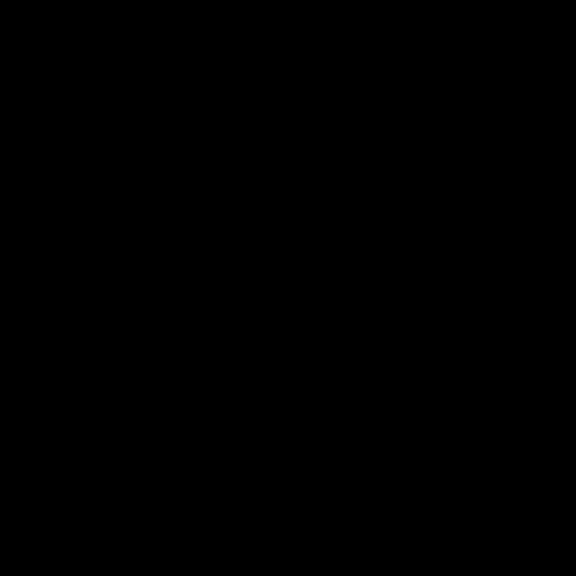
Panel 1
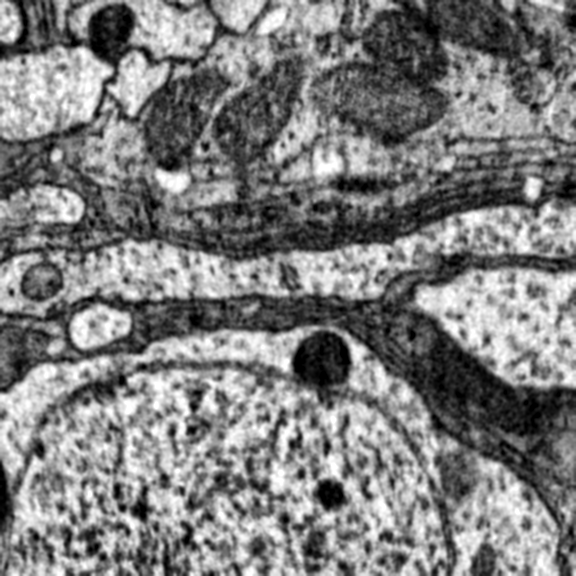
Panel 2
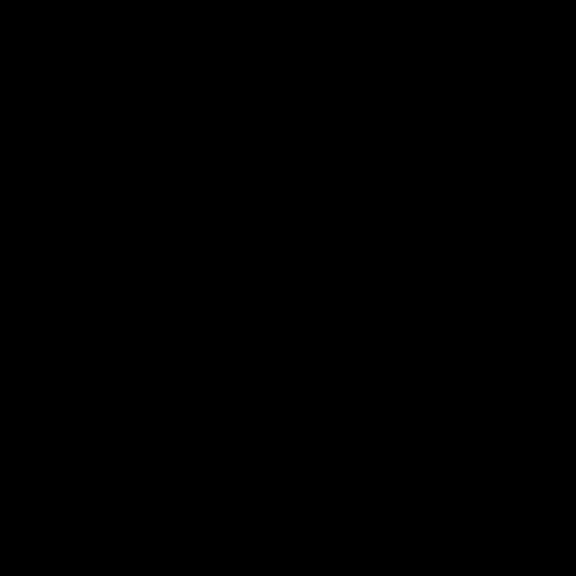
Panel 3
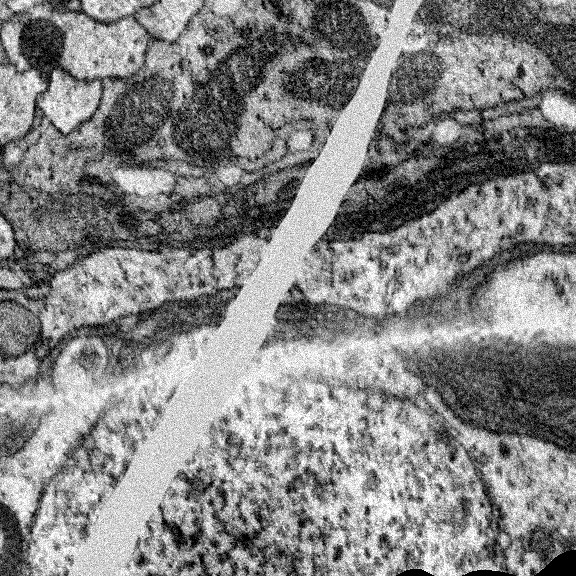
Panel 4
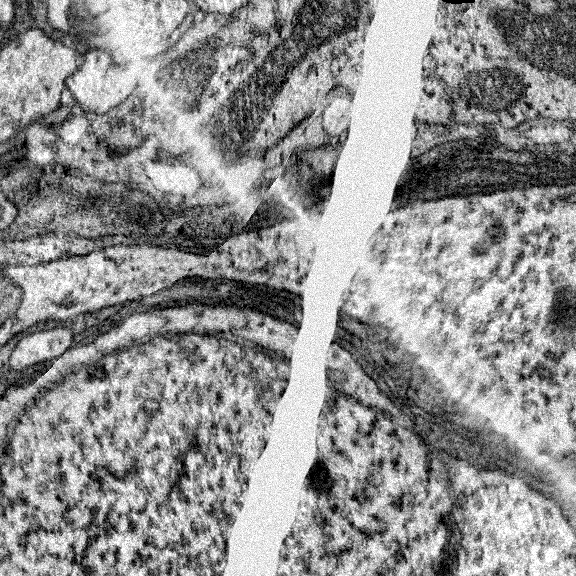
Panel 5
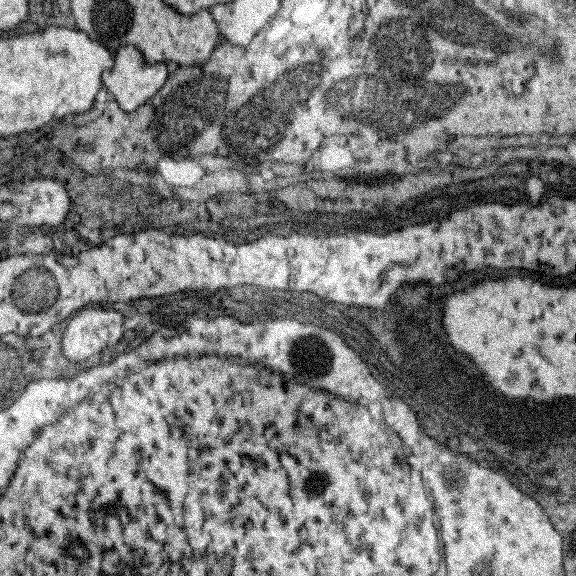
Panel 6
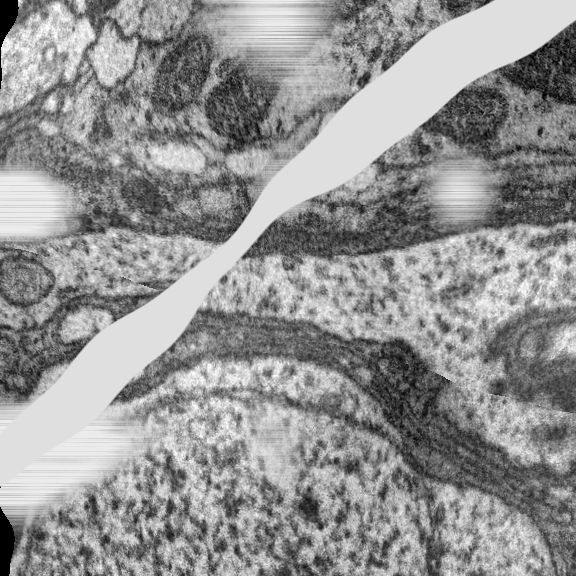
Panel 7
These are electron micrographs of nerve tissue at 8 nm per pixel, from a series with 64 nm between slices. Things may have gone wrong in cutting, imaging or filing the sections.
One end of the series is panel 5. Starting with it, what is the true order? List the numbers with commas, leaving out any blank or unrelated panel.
5, 7, 4, 6, 2

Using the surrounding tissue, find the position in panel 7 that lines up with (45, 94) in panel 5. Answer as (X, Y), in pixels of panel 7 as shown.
(66, 60)

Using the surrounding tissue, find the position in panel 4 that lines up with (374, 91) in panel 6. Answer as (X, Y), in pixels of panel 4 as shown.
(318, 74)

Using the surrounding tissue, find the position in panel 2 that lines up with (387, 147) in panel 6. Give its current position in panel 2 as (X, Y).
(386, 147)

